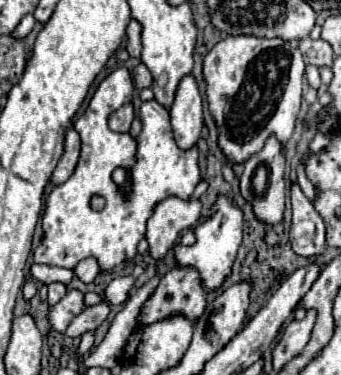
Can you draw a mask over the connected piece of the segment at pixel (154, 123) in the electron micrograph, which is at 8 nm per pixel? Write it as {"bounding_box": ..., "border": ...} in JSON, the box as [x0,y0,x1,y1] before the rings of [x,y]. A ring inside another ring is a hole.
{"bounding_box":[34,67,200,272],"border":[[[119,67],[108,74],[94,92],[86,112],[74,122],[74,128],[82,138],[80,160],[74,174],[64,184],[58,184],[46,200],[42,218],[44,238],[34,250],[36,264],[74,270],[80,260],[92,256],[98,260],[100,270],[108,272],[120,262],[128,262],[136,256],[136,246],[146,236],[146,220],[160,200],[168,196],[190,200],[196,184],[200,182],[198,146],[192,146],[190,150],[178,148],[172,138],[168,110],[156,100],[144,102],[142,106],[142,136],[152,140],[146,140],[146,144],[142,144],[140,174],[134,172],[130,178],[130,170],[136,162],[138,142],[128,132],[112,132],[108,126],[108,116],[122,104],[132,101],[134,83],[131,79],[131,74],[125,67]],[[118,167],[128,172],[128,178],[124,180],[124,184],[120,184],[120,190],[128,192],[132,186],[130,196],[122,196],[118,186],[110,178]],[[94,196],[102,196],[106,200],[106,206],[102,210],[94,210],[90,206],[90,200]]]}

